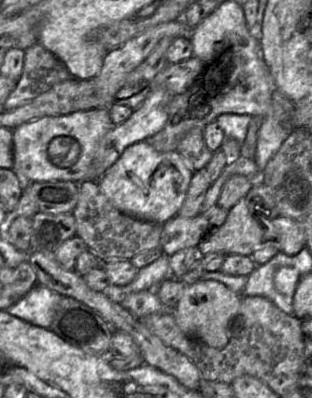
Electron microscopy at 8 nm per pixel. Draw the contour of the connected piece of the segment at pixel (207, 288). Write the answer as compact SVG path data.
M200 279L194 283L184 283L183 293L177 303L176 308L172 311L175 316L175 320L180 329L189 337L196 339L207 346L213 348L224 348L231 336L232 323L239 311L241 294L237 294L223 283L216 280L203 280Z

